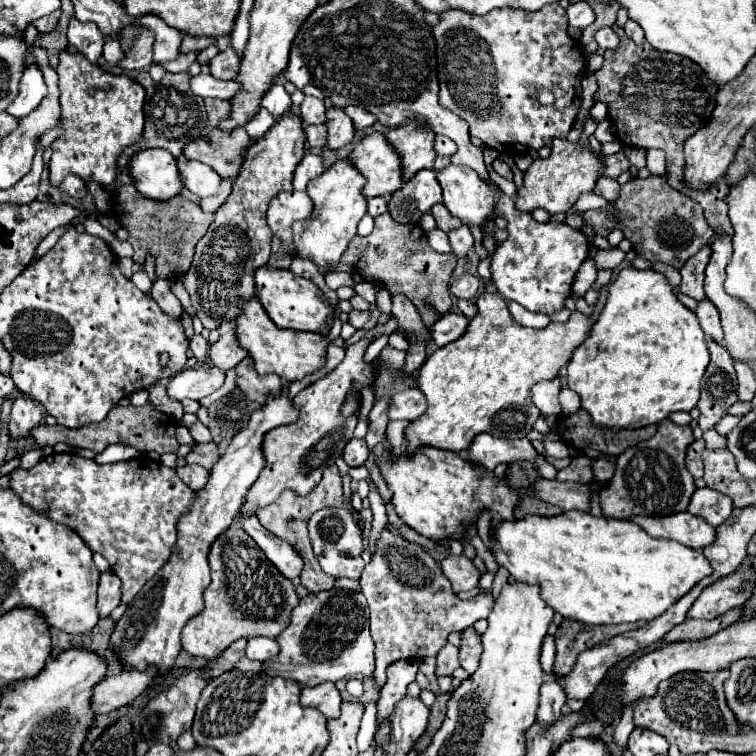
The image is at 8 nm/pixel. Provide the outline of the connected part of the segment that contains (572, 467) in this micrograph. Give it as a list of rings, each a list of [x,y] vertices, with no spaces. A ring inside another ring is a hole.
[[[575,456],[571,464],[557,472],[557,480],[567,480],[567,482],[591,482],[591,458],[587,456]]]

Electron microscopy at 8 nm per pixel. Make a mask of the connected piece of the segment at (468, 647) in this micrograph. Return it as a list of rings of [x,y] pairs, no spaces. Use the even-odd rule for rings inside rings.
[[[473,628],[463,630],[463,640],[461,640],[461,646],[459,646],[459,660],[461,660],[461,668],[465,672],[473,674],[477,670],[481,652],[483,652],[481,636]]]

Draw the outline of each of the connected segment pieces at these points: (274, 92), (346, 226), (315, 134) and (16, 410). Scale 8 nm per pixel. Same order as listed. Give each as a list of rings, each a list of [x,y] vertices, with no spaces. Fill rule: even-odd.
[[[281,82],[271,84],[271,88],[263,94],[261,106],[267,108],[275,118],[283,118],[287,112],[297,112],[291,102],[291,94],[285,90]]]
[[[345,156],[329,166],[319,178],[311,180],[307,194],[315,204],[315,212],[307,220],[293,224],[293,240],[297,246],[297,256],[307,258],[319,266],[321,272],[327,272],[327,266],[335,266],[341,254],[347,250],[349,242],[357,234],[357,224],[367,212],[367,198],[363,196],[363,174],[351,164]]]
[[[319,124],[319,126],[305,126],[305,136],[307,136],[307,144],[313,146],[327,146],[327,126]]]
[[[17,398],[11,408],[9,418],[9,436],[13,442],[27,438],[35,426],[39,426],[43,418],[43,408],[31,398]]]

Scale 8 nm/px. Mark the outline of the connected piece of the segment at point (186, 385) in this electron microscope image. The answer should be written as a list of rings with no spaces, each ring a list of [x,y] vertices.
[[[215,366],[185,368],[183,372],[179,372],[169,380],[167,392],[175,400],[183,400],[183,398],[199,400],[219,390],[223,382],[225,382],[225,372],[219,372],[219,368]]]

